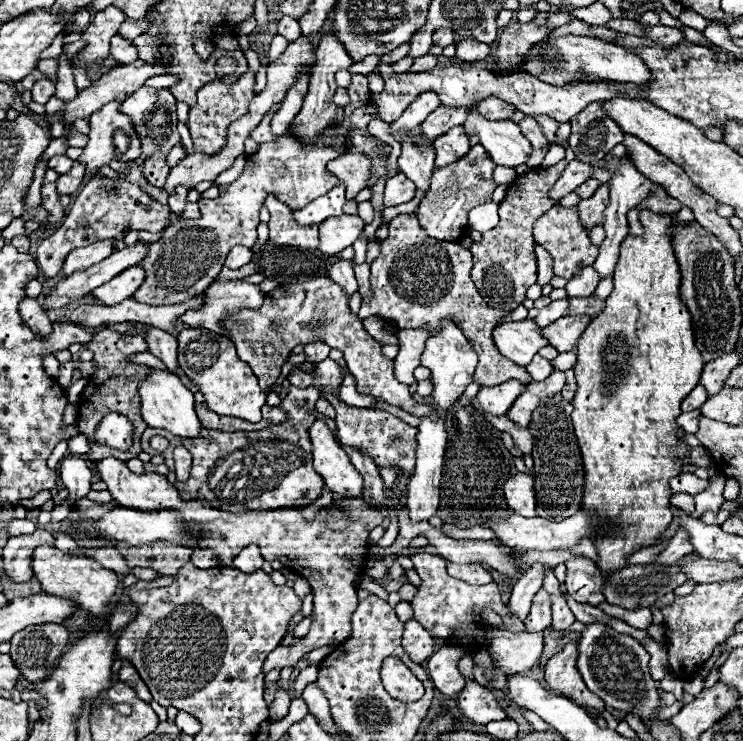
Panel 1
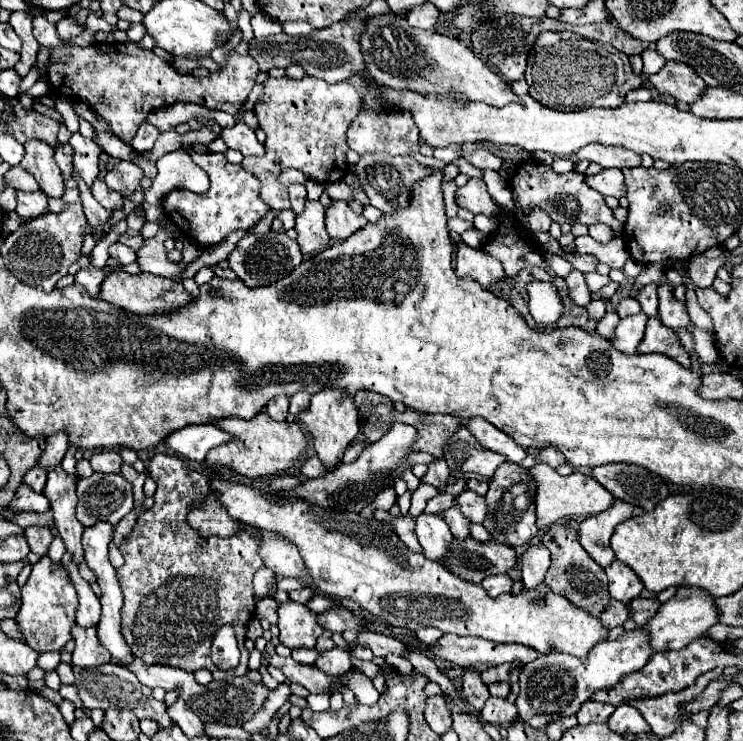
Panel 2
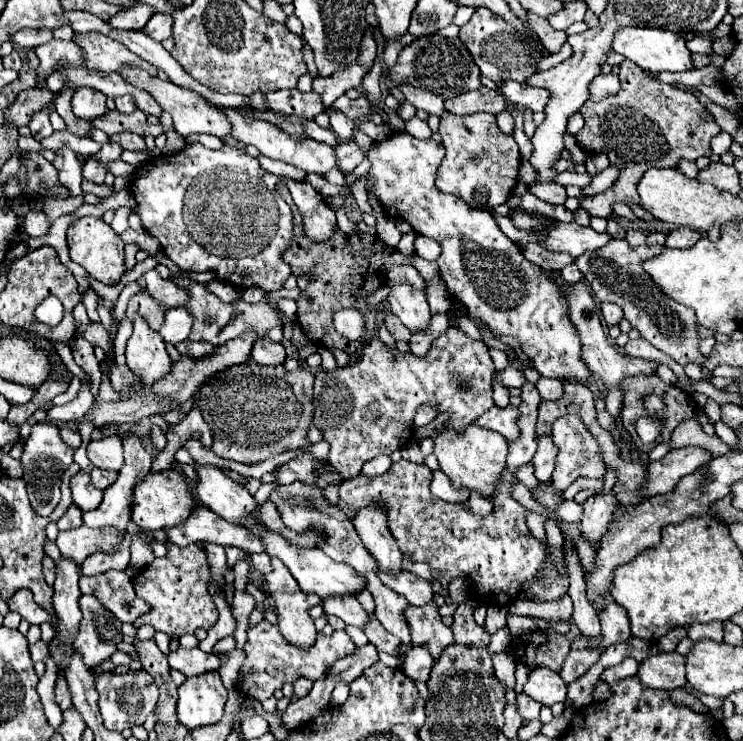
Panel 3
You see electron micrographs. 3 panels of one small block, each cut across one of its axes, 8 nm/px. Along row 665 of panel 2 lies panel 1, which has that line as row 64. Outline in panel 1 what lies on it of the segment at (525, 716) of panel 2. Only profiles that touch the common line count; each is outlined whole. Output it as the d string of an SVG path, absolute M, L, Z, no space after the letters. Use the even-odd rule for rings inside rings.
M550 36L550 42L546 46L536 46L532 48L534 60L524 64L524 72L534 74L538 80L548 82L552 86L562 86L570 84L576 80L576 76L588 72L604 80L614 80L614 82L630 82L630 84L646 84L652 80L650 70L646 64L632 52L614 46L610 42L590 38L590 36Z

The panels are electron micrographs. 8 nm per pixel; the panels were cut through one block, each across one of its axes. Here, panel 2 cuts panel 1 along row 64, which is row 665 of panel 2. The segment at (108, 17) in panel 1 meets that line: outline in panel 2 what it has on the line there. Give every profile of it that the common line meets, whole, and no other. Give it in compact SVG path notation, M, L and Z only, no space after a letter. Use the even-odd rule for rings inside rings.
M72 628L72 638L76 642L76 648L72 652L72 664L80 668L96 668L100 664L106 664L112 660L110 652L100 644L96 628Z

